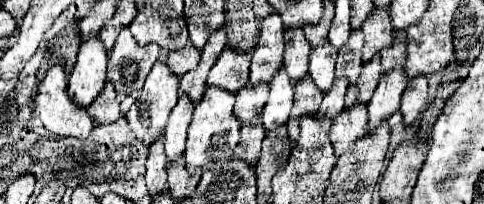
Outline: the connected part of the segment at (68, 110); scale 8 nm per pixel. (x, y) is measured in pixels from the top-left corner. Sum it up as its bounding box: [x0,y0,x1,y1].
[32,66,94,142]

